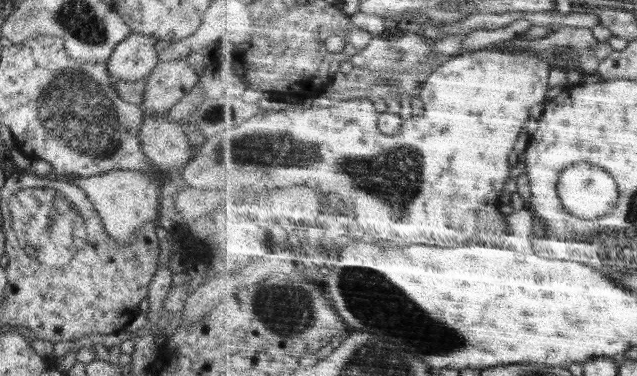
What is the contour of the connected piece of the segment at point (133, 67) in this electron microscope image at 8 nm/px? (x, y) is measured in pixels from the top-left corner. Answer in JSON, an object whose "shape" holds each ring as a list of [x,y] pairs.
{"shape":[[[131,32],[128,38],[118,43],[107,61],[110,78],[138,81],[146,79],[159,63],[156,51],[157,39]]]}

